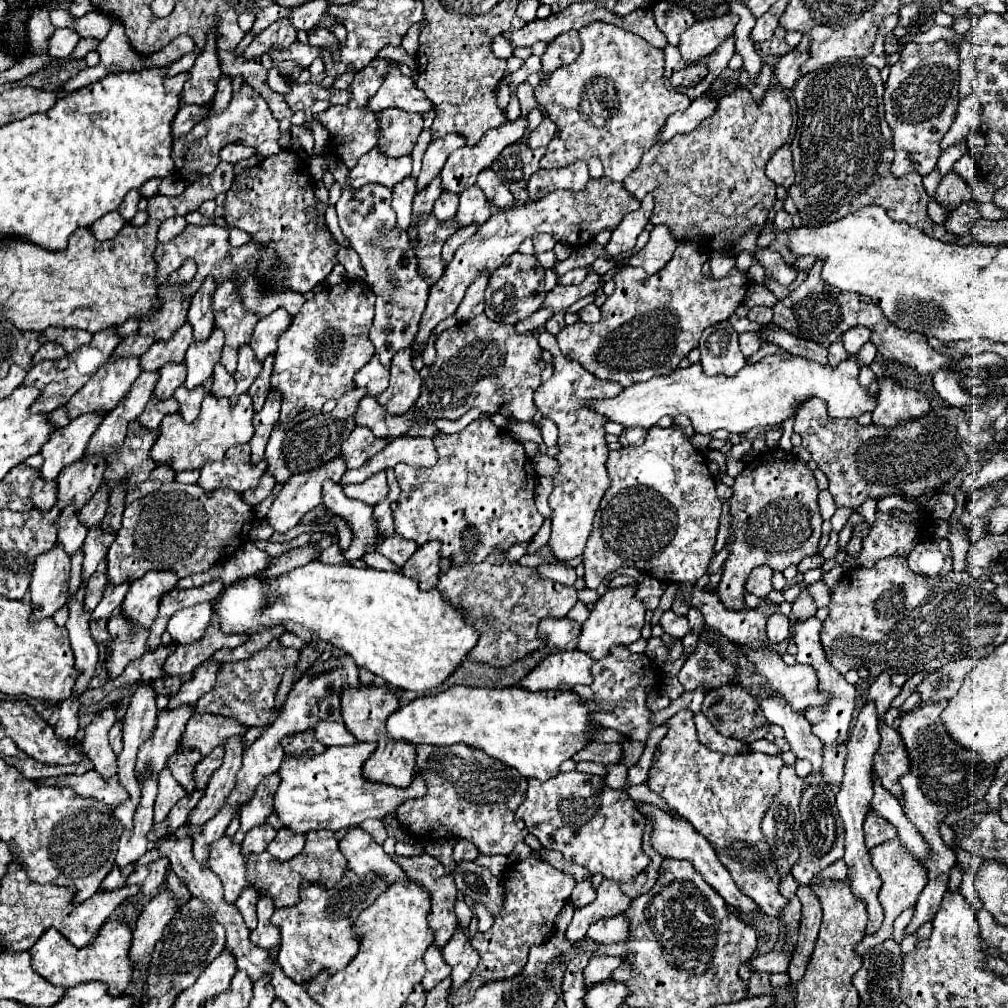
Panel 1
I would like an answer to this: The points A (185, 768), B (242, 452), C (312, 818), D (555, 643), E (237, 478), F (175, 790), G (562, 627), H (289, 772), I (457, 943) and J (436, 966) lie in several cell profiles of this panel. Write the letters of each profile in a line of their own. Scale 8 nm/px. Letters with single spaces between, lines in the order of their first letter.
A
B E
C H
D G
F
I
J

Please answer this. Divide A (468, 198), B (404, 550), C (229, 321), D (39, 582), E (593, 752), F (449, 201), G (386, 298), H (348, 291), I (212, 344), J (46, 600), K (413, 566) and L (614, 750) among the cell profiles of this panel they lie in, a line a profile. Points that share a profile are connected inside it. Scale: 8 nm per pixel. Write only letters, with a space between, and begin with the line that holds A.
A
B
C
D J
E L
F
G
H
I
K

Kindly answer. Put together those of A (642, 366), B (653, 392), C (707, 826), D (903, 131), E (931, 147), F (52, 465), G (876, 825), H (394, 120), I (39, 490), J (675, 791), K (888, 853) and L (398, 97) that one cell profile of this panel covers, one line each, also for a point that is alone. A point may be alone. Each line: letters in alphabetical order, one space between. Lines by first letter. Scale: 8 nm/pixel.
A
B
C J
D E
F
G
H
I
K
L

